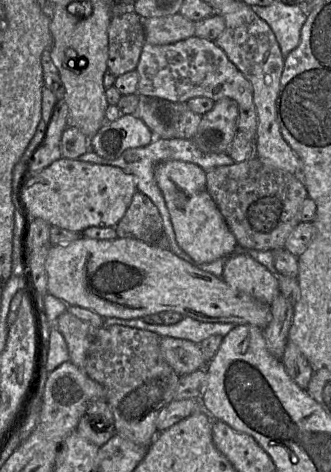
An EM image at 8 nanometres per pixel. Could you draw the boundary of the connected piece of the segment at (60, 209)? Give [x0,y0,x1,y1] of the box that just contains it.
[23,158,136,233]

